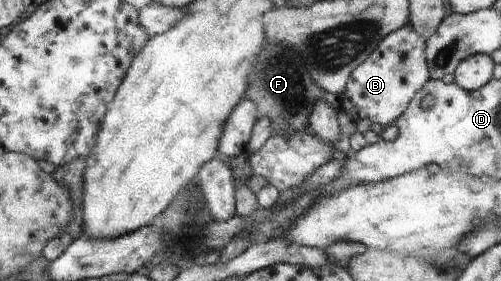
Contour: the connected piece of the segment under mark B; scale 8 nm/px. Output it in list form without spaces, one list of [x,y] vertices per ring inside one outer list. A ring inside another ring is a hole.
[[[410,23],[385,36],[367,60],[362,61],[350,75],[346,90],[339,96],[339,110],[346,112],[356,122],[367,118],[383,126],[393,125],[407,110],[413,95],[430,79],[425,47],[426,41],[415,32]]]

